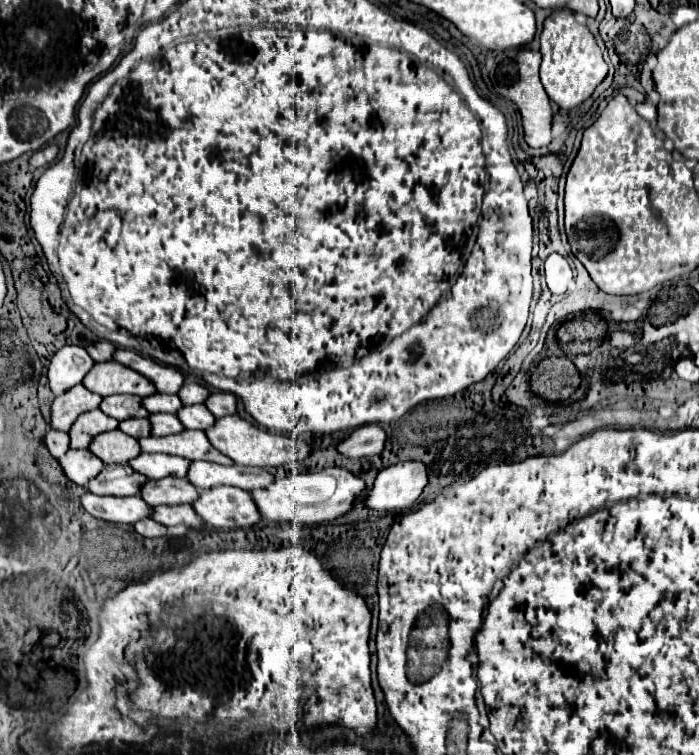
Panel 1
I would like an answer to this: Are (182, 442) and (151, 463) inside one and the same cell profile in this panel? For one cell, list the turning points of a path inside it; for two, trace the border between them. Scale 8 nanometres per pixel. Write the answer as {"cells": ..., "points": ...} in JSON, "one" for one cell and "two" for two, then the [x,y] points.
{"cells":"two","points":[[141,453],[164,453],[167,455],[171,454],[174,456],[181,456],[183,459],[188,459],[191,461]]}

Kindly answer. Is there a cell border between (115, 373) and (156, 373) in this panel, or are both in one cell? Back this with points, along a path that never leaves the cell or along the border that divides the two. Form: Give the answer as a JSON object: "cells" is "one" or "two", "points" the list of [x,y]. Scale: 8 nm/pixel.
{"cells":"two","points":[[113,359],[128,368],[132,368],[138,374],[145,376],[154,384],[157,391]]}

